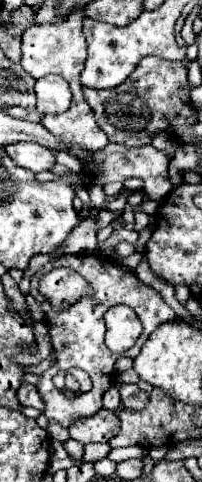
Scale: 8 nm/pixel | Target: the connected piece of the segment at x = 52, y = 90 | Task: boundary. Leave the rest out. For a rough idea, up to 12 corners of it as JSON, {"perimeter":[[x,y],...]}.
{"perimeter":[[61,76],[35,84],[37,112],[59,114],[71,92]]}

